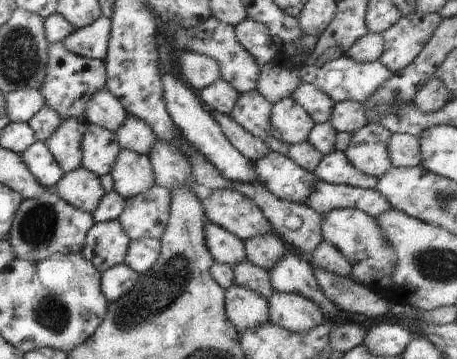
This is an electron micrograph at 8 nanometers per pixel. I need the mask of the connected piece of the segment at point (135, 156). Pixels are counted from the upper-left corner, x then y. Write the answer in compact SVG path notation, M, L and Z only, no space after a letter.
M120 149L112 169L113 191L124 200L144 193L156 184L150 159L146 155Z

